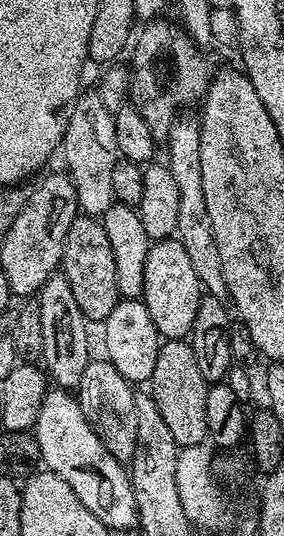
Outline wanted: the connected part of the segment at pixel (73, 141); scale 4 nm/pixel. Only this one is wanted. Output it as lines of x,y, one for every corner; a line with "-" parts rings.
81,91
76,97
76,103
72,105
72,112
68,115
66,134
62,141
62,153
64,152
64,164
69,179
72,180
74,190
77,191
77,202
79,211
85,216
103,217
106,210
114,203
114,186
110,182
113,178
111,172
114,170
118,153
116,150
116,139
114,138
114,113
102,106
102,98
99,91

